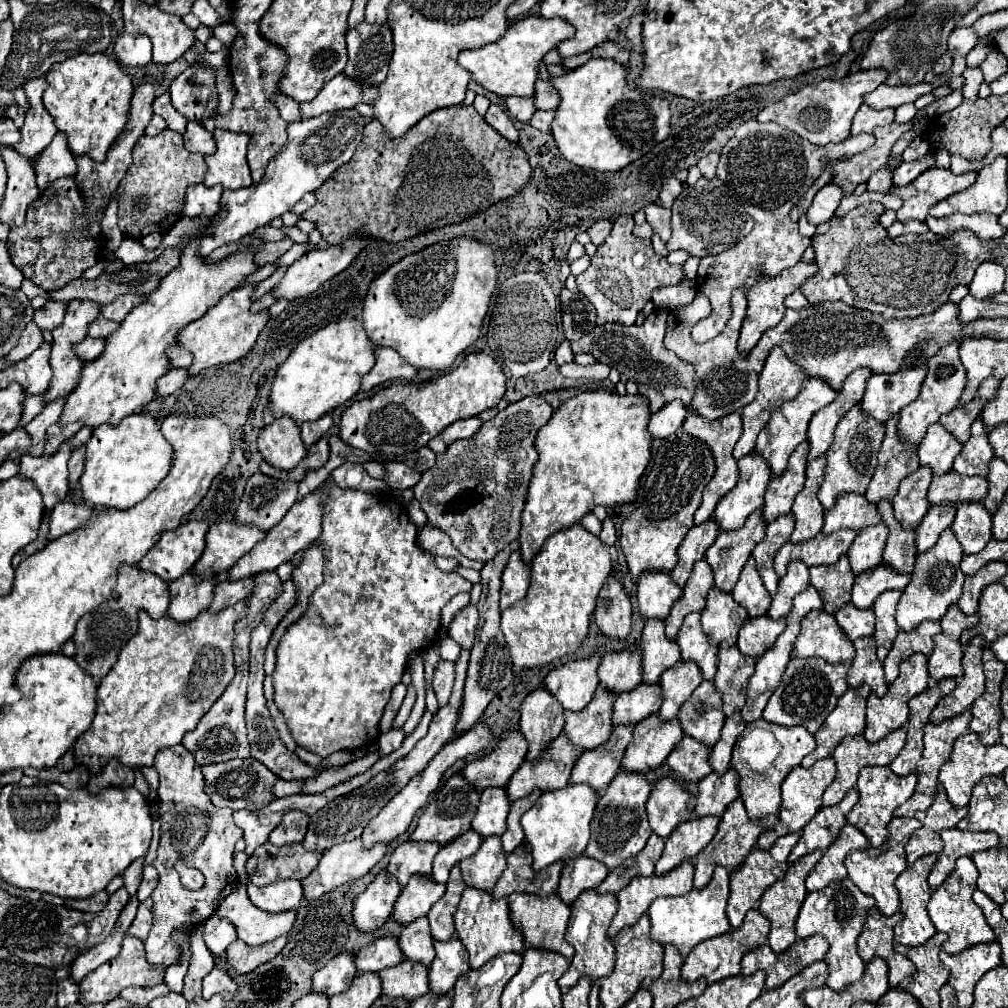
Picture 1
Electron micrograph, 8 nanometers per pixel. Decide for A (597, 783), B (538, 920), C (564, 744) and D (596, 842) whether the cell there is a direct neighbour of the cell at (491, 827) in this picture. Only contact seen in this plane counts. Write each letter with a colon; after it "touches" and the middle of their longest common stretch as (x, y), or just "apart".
A: apart
B: apart
C: touches (507, 795)
D: apart

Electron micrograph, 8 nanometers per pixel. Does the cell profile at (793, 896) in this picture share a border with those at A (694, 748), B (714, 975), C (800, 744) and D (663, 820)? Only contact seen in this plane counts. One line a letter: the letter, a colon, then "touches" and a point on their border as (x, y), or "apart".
A: apart
B: touches (768, 920)
C: apart
D: apart

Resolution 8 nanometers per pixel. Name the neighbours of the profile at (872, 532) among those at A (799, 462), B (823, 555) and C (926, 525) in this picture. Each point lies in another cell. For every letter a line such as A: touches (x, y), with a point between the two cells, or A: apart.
A: apart
B: touches (852, 542)
C: apart

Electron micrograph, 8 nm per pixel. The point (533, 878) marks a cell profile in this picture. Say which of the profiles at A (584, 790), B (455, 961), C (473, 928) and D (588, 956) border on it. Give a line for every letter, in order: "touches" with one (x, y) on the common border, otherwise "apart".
A: touches (531, 859)
B: apart
C: touches (497, 898)
D: apart

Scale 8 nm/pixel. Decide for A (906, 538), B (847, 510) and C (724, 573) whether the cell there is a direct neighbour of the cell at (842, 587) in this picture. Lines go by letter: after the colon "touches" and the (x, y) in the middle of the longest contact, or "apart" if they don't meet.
A: apart
B: apart
C: apart

